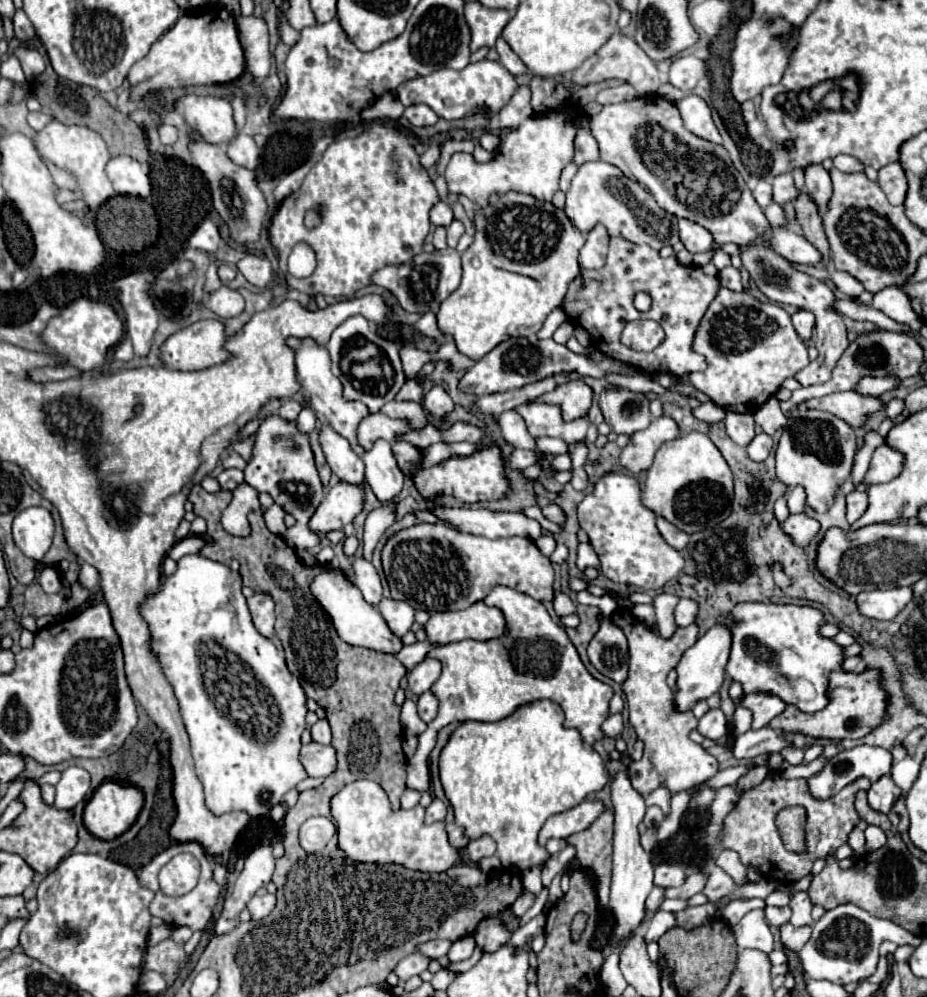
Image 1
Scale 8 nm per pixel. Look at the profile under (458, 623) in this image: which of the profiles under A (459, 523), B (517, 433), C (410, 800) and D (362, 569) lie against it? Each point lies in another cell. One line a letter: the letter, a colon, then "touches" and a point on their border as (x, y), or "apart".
A: apart
B: apart
C: apart
D: apart

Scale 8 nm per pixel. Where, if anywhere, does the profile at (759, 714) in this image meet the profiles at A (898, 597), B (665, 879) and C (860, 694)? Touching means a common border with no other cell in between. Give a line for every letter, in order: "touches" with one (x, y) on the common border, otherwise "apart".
A: apart
B: apart
C: touches (777, 716)

